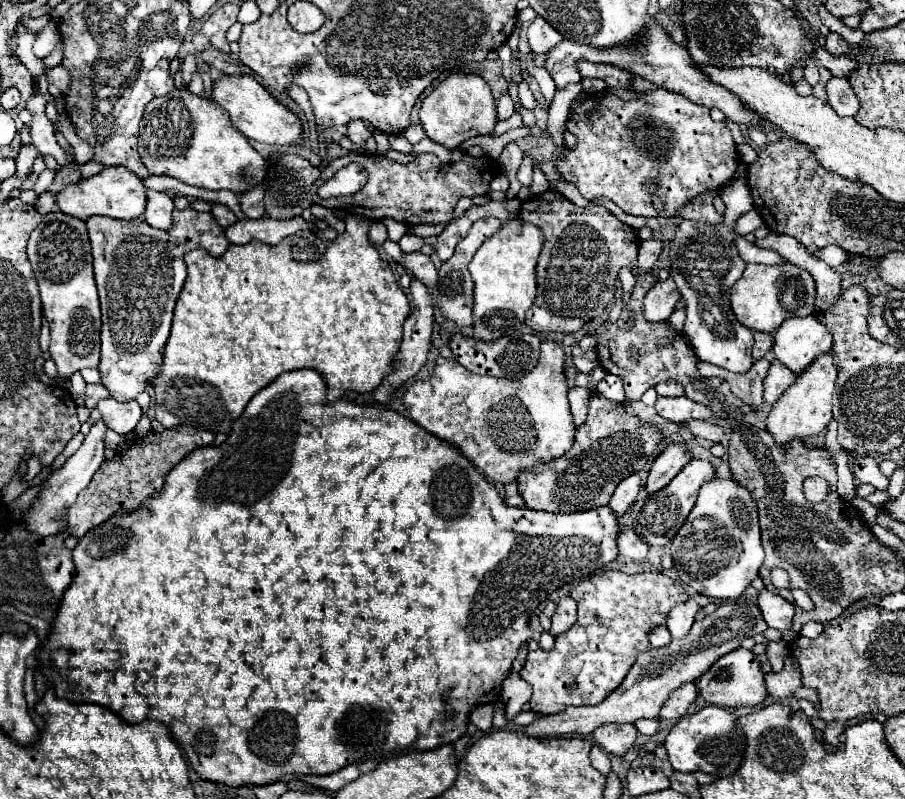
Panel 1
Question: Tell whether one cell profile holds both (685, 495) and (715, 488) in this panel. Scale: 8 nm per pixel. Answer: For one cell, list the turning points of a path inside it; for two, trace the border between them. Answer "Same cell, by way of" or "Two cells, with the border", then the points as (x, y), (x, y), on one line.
Two cells, with the border (669, 545), (677, 535), (679, 528), (684, 524), (690, 511), (694, 508), (700, 487), (715, 476)

